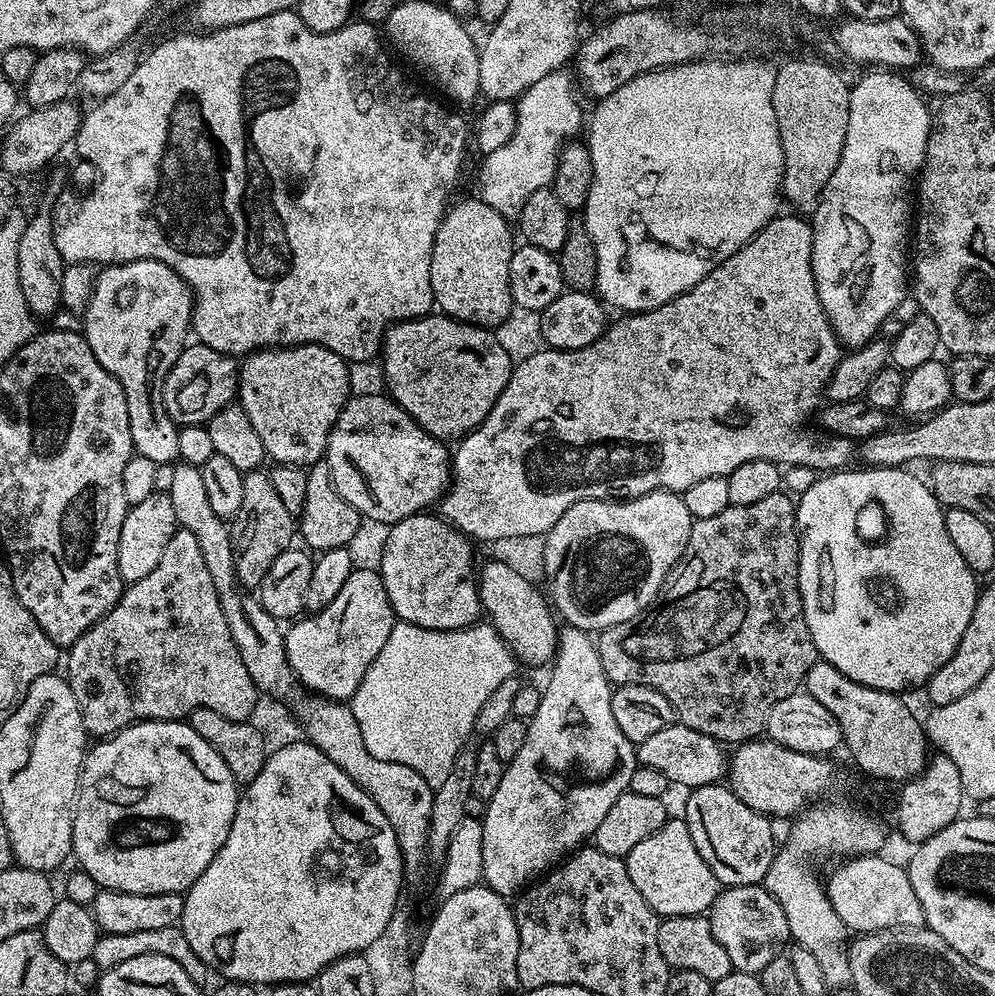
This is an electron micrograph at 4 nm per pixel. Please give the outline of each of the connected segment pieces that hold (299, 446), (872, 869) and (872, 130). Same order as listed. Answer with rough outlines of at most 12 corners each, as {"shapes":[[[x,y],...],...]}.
{"shapes":[[[320,344],[262,348],[238,402],[276,464],[321,463],[350,399]],[[849,859],[827,881],[852,934],[924,924],[907,867]],[[896,70],[850,88],[816,211],[818,302],[845,349],[906,296],[908,191],[932,125]]]}

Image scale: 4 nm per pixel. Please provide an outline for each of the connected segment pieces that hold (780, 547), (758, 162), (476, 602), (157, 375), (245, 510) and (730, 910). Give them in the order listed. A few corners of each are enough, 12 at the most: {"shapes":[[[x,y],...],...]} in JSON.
{"shapes":[[[796,500],[693,523],[595,641],[724,746],[765,735],[818,653]],[[776,68],[595,101],[582,209],[617,313],[691,292],[781,211]],[[439,515],[387,529],[378,571],[397,621],[482,616],[473,541]],[[157,260],[99,269],[94,358],[126,394],[135,455],[178,457],[164,379],[192,290]],[[267,471],[244,473],[230,529],[239,583],[259,589],[294,544]],[[759,884],[725,887],[707,918],[733,969],[759,974],[790,940]]]}

